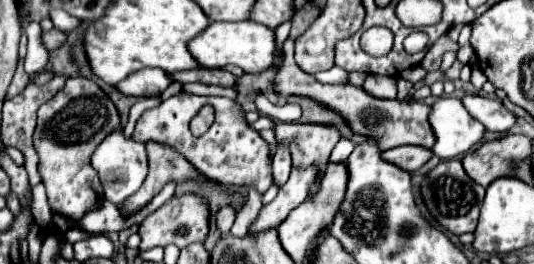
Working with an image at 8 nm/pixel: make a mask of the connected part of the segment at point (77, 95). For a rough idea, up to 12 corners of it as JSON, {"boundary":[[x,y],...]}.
{"boundary":[[94,81],[38,109],[48,203],[78,221],[104,193],[90,153],[120,115]]}

